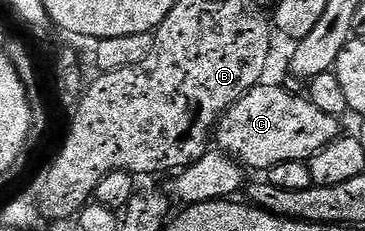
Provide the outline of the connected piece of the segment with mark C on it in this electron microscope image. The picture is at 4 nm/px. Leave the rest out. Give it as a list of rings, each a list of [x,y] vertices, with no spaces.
[[[263,83],[244,95],[222,116],[216,126],[216,141],[247,170],[269,169],[276,163],[309,162],[343,132],[339,118],[320,111],[305,96],[297,97],[278,85]]]

